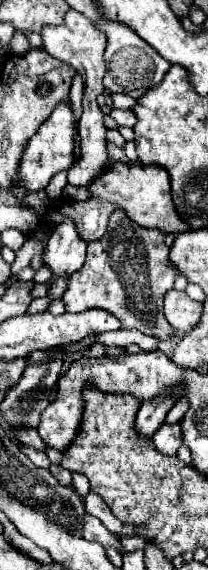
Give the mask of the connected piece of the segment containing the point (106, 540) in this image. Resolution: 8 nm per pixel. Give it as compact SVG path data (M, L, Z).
M85 515L85 521L83 521L83 537L87 539L87 541L97 541L97 543L103 543L103 547L115 547L117 551L121 551L121 547L119 547L119 539L117 539L117 535L115 533L111 533L111 531L107 531L105 527L103 527L103 523L97 519L97 517L93 517L93 515Z

